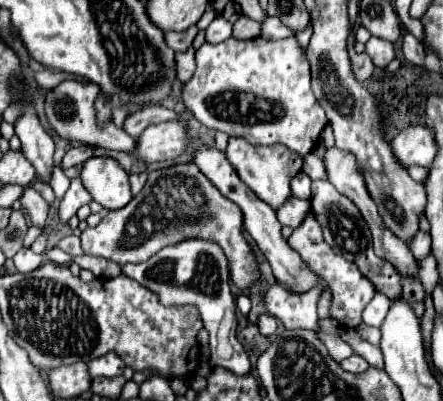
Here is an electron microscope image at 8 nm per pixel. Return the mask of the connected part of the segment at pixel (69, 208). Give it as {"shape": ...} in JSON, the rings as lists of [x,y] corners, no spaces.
{"shape":[[[76,177],[76,179],[72,179],[72,183],[70,183],[70,189],[66,191],[66,195],[64,195],[64,199],[60,201],[60,219],[62,219],[62,223],[68,223],[68,219],[72,217],[72,215],[76,215],[76,211],[82,207],[82,205],[88,205],[92,201],[92,197],[90,197],[90,193],[84,189],[84,185],[82,185],[82,181]]]}

